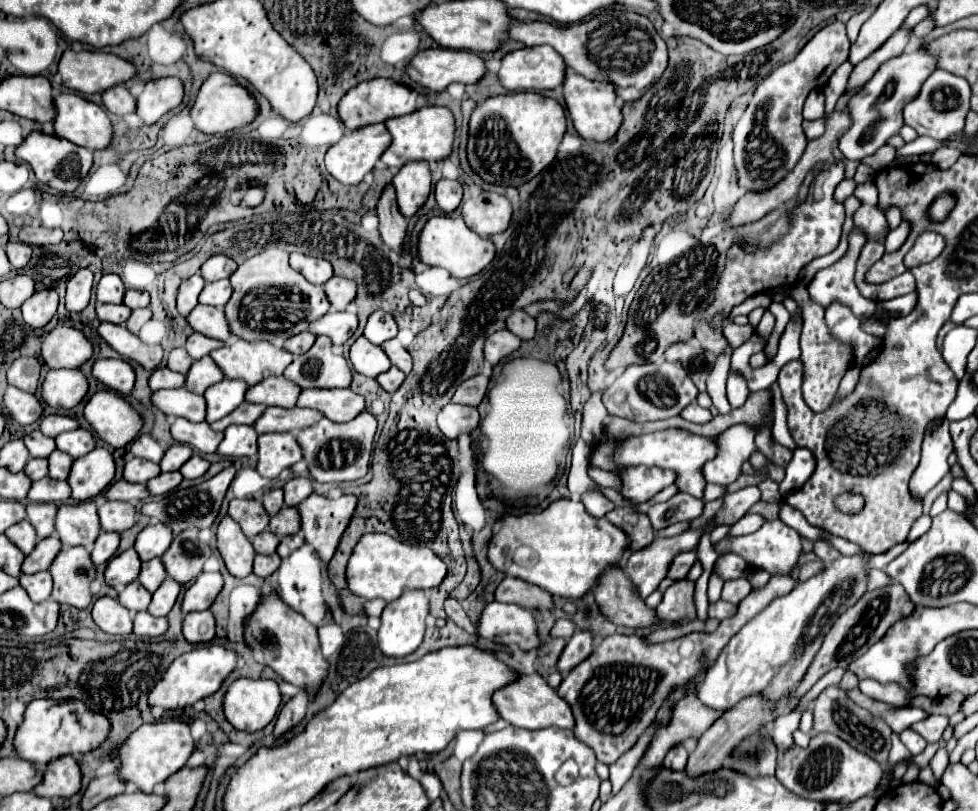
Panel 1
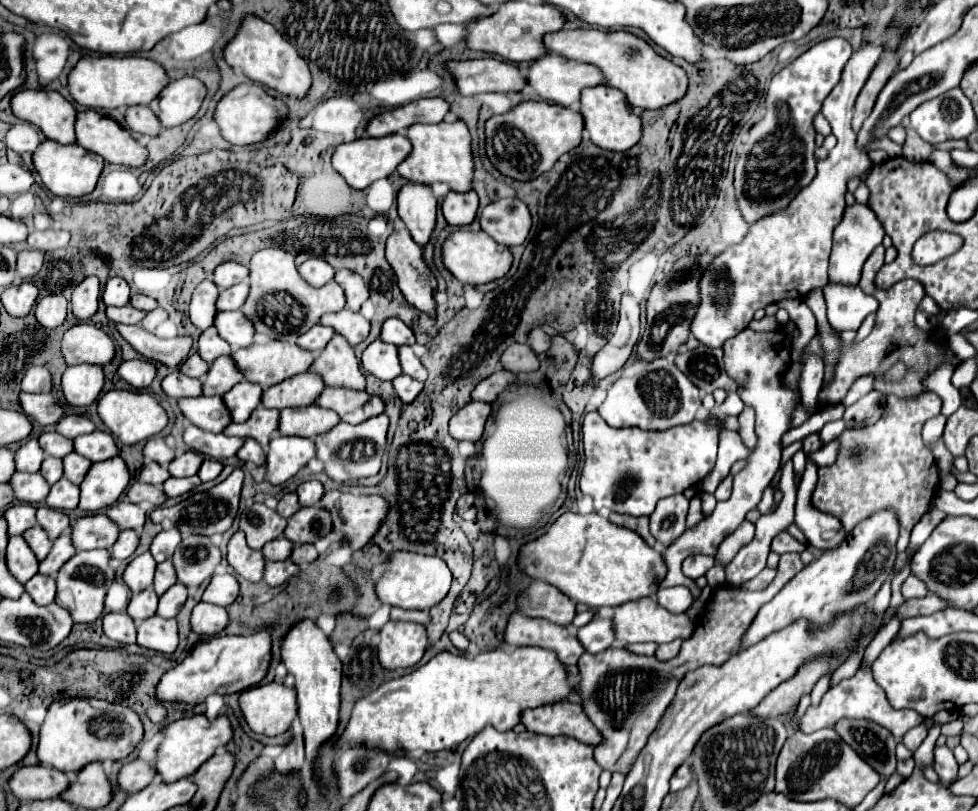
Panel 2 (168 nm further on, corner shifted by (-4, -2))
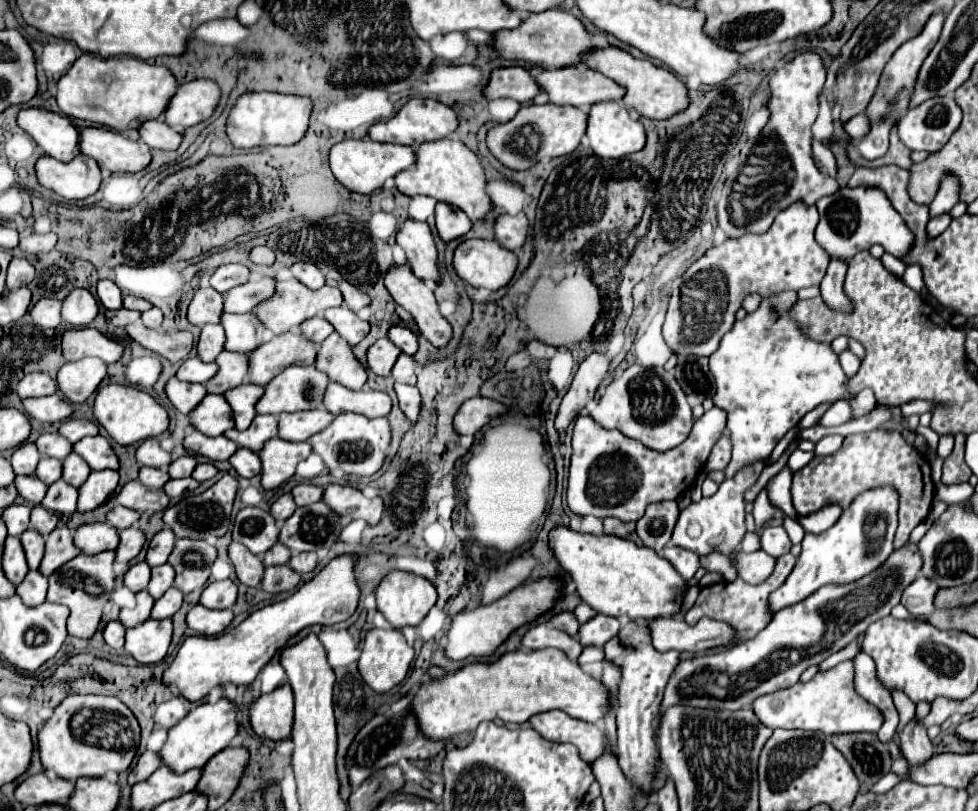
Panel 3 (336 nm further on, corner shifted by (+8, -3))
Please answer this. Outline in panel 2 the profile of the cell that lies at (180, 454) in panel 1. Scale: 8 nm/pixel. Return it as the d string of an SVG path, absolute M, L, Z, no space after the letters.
M184 452L170 462L168 470L172 476L194 476L198 472L198 468L202 466L202 462L204 462L204 458L200 454Z

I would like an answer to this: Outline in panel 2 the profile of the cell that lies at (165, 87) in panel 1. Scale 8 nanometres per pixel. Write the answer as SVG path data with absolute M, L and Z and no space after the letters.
M198 78L172 80L160 98L152 102L154 114L158 114L164 128L180 126L196 116L206 98L206 86Z

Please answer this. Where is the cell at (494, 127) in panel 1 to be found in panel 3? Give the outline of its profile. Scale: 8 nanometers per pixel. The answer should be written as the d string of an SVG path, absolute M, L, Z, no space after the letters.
M532 105L522 107L514 119L508 123L498 123L488 129L486 145L490 153L508 169L524 171L530 169L534 163L546 157L560 157L572 153L584 131L586 131L586 111L576 107L558 107L558 105Z

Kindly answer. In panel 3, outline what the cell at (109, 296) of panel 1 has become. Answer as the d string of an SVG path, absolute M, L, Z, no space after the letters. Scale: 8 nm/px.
M98 281L98 299L106 309L122 307L122 293L112 281Z

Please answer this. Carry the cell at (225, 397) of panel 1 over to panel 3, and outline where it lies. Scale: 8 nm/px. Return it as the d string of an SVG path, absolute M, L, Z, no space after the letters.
M242 383L240 387L234 387L232 391L224 393L228 405L232 407L236 429L244 431L252 423L252 419L256 415L254 405L262 397L262 393L264 393L264 387L252 385L252 383Z

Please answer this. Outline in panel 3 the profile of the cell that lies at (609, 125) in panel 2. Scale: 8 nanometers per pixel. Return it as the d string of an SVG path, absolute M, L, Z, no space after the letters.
M604 101L590 107L586 137L592 151L606 159L636 153L646 143L642 123L634 121L620 101Z

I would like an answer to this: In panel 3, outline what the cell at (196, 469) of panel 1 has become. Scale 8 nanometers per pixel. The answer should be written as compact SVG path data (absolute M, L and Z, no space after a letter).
M198 463L194 473L192 473L192 477L196 481L206 481L206 479L212 479L216 473L218 473L218 469L212 463Z

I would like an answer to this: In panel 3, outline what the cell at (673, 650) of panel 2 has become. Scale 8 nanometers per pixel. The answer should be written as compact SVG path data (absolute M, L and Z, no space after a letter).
M630 621L604 645L606 657L622 667L622 681L618 693L618 761L624 775L642 789L658 791L664 785L664 773L660 771L660 759L654 743L654 719L662 703L662 693L668 677L678 665L678 653L656 651L651 642L650 630L645 622Z

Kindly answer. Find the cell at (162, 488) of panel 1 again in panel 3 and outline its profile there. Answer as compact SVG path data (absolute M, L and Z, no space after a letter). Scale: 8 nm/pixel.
M186 477L186 479L170 479L162 489L164 489L164 493L166 493L168 497L180 497L180 495L184 495L186 491L194 491L198 485L200 485L200 483L198 483L196 479Z

